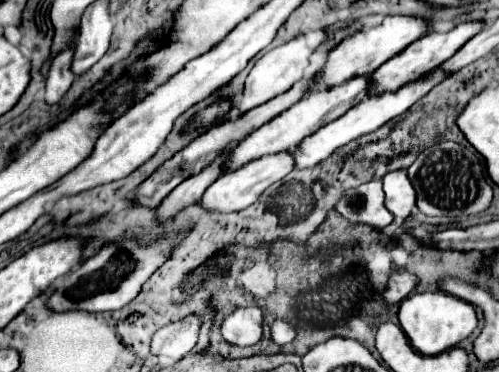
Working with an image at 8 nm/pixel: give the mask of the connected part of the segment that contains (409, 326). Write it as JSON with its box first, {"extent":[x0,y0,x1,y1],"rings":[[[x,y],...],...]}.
{"extent":[398,291,478,355],"rings":[[[442,291],[414,293],[414,295],[406,297],[400,303],[398,319],[400,319],[400,327],[406,333],[406,337],[410,339],[410,343],[416,347],[416,351],[420,351],[424,355],[438,355],[446,349],[454,347],[458,341],[462,341],[460,331],[468,331],[466,335],[470,335],[470,331],[474,331],[478,325],[476,311],[470,303],[466,303],[454,295],[446,295]]]}

